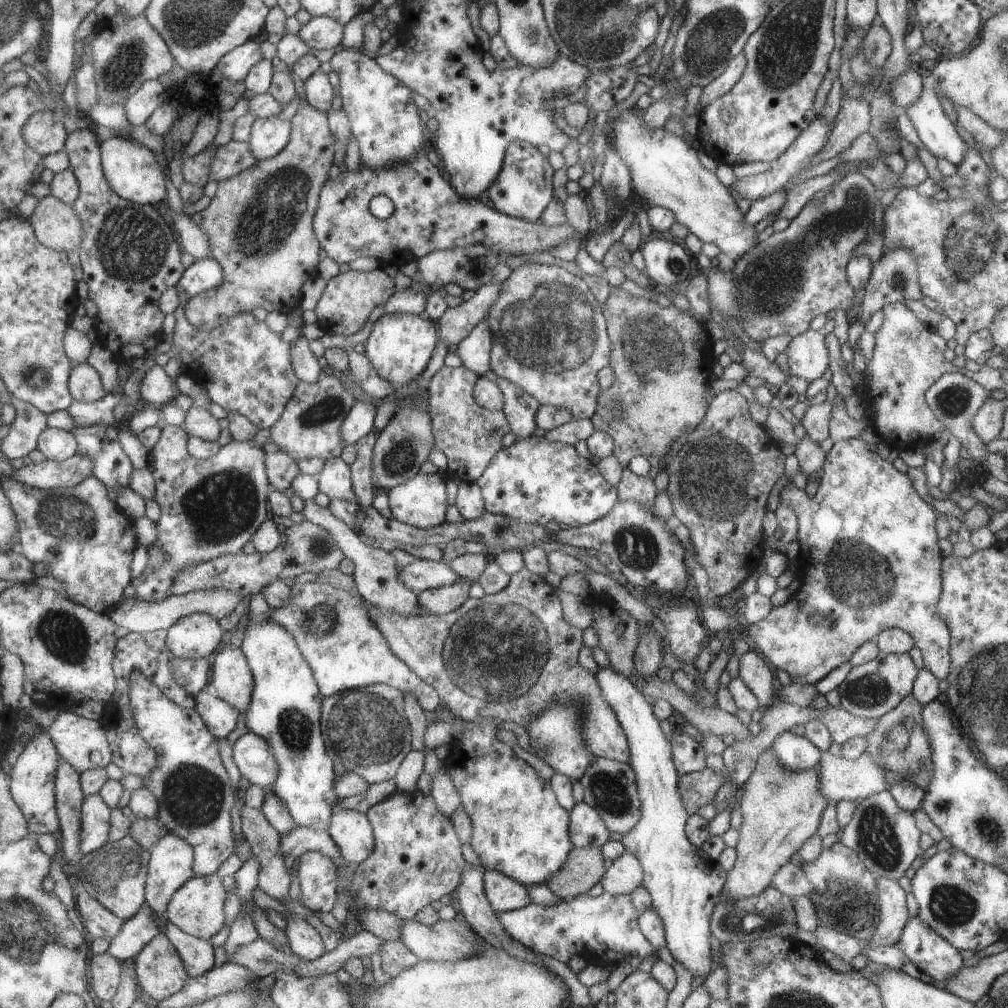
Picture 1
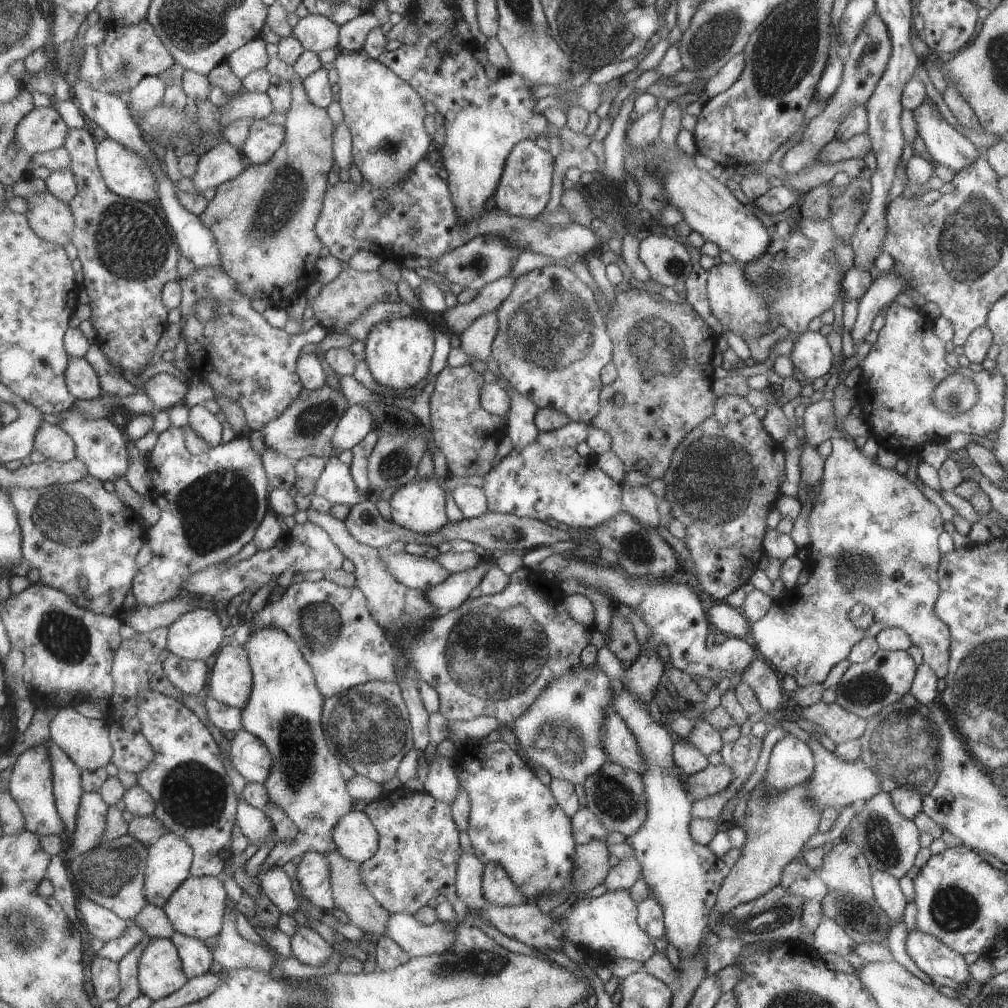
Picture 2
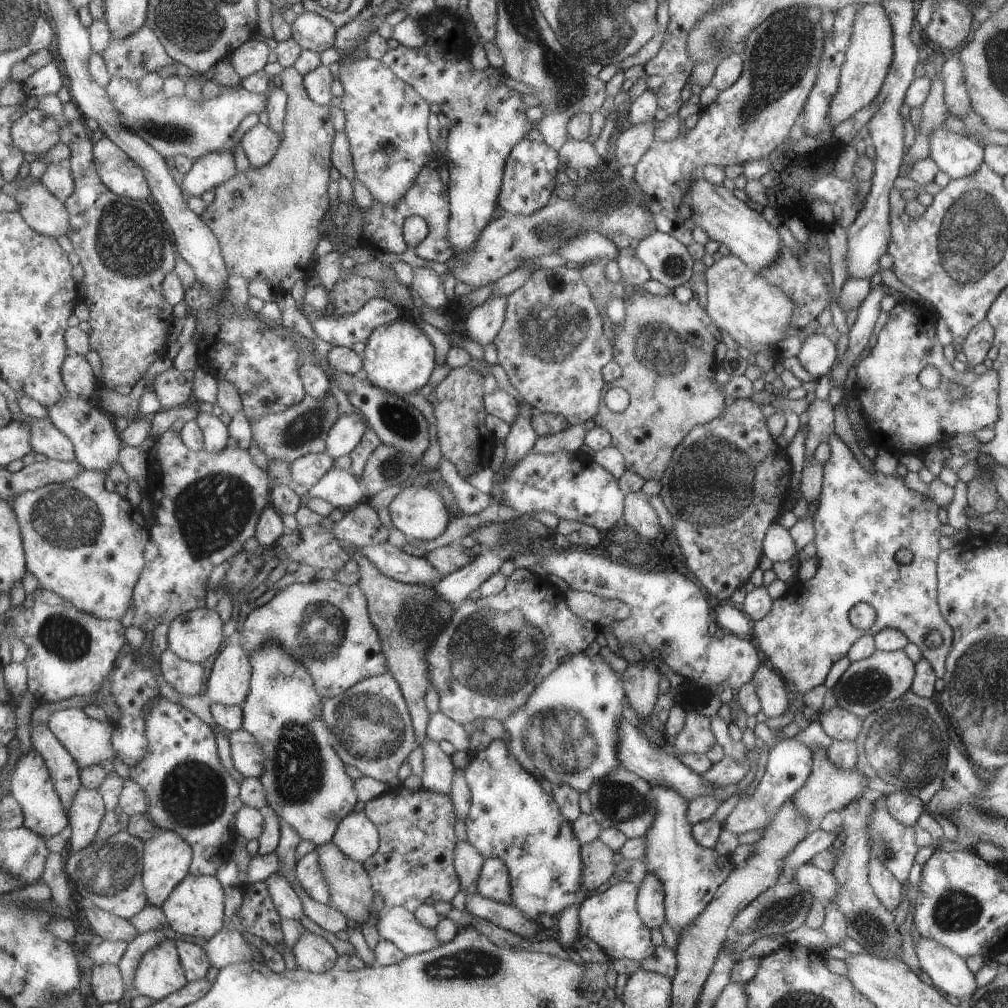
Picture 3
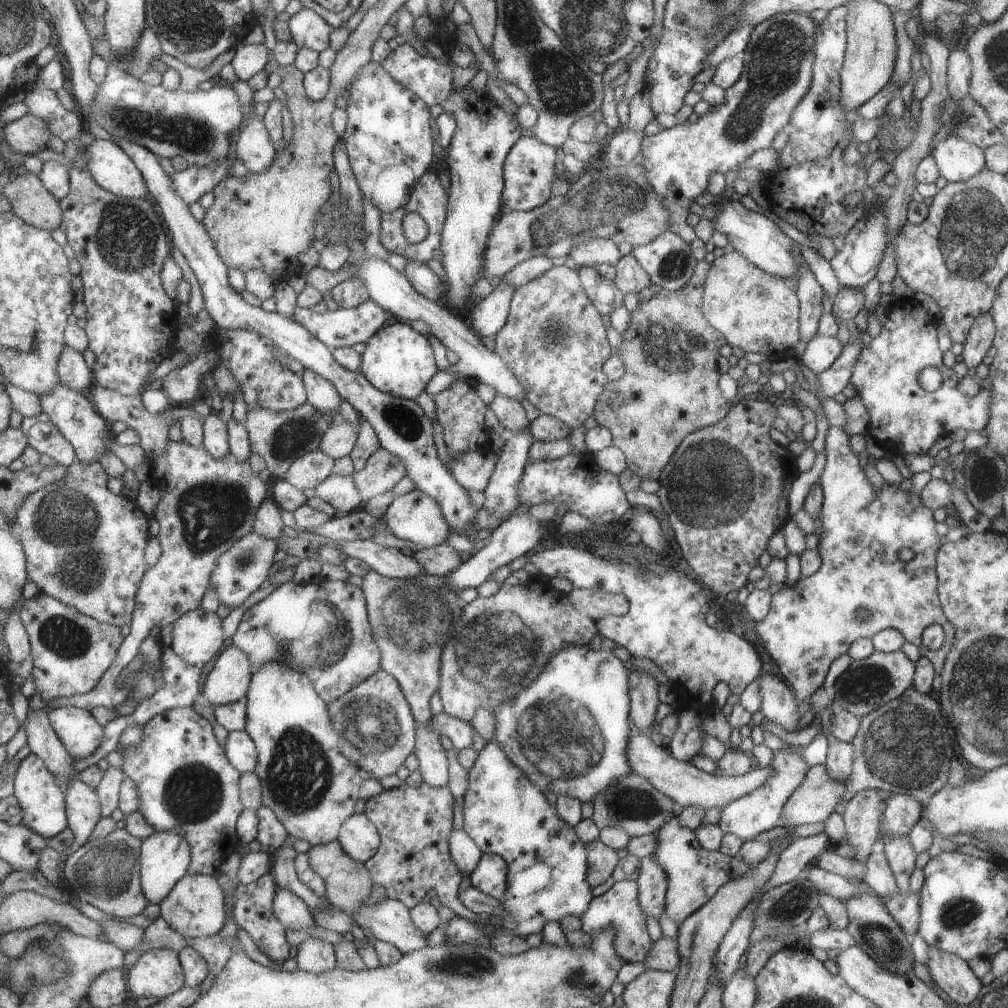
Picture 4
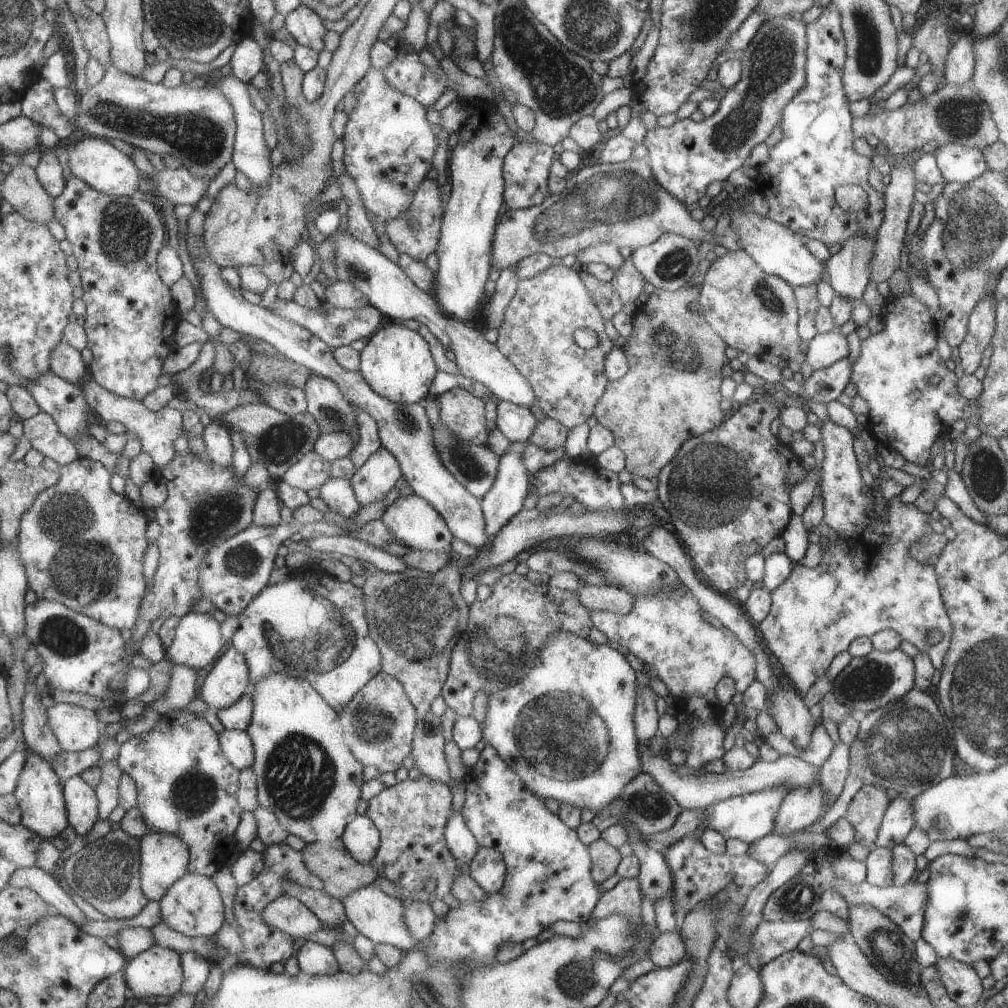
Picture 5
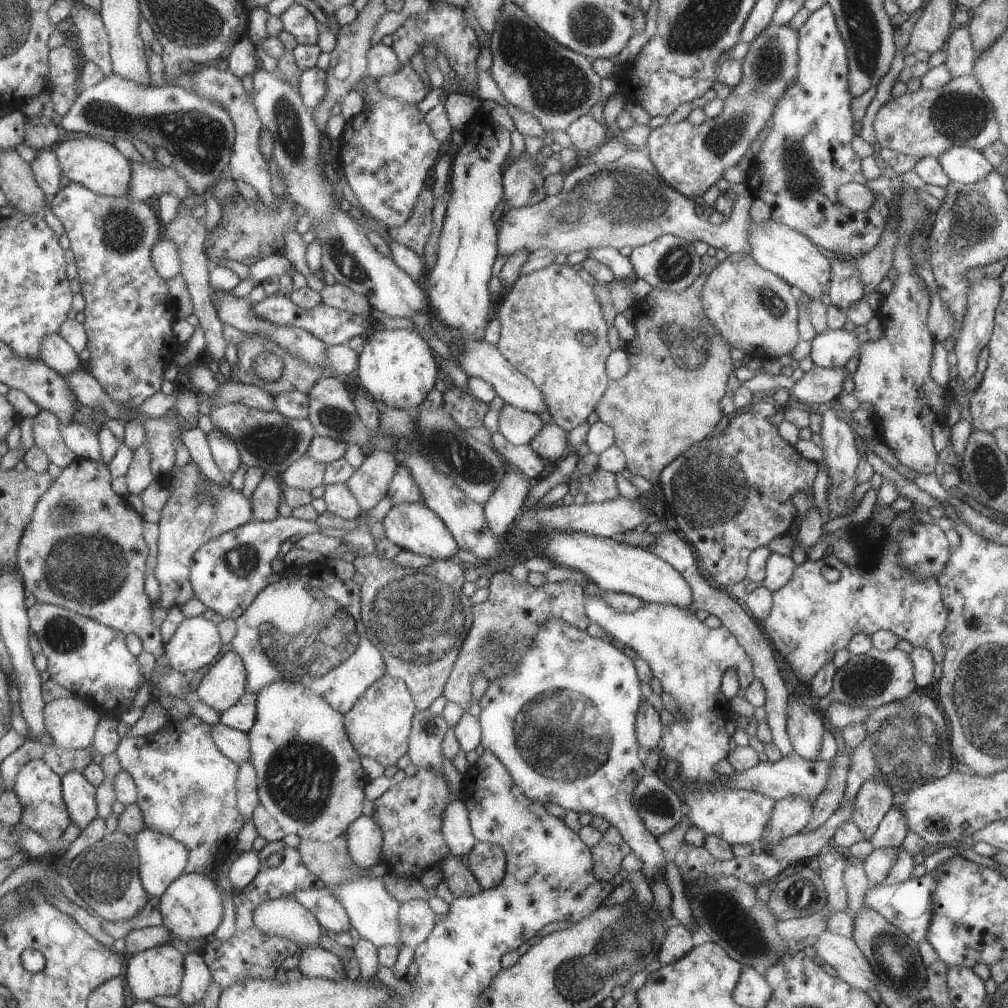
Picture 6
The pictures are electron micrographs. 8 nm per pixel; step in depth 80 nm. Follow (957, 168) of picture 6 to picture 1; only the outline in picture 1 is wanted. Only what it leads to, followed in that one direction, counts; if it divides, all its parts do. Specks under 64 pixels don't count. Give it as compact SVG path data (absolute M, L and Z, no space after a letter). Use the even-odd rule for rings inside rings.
M928 80L924 81L922 88L919 98L900 112L907 115L921 144L933 157L957 167L965 158L965 150L969 150L969 147L945 116L934 92L935 88Z

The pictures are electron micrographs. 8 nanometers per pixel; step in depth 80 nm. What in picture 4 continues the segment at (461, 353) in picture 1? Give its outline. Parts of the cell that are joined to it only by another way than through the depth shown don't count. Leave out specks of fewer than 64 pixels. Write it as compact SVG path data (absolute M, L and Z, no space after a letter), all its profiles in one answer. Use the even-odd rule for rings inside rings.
M500 281L471 310L468 320L480 339L493 336L505 324L514 288Z

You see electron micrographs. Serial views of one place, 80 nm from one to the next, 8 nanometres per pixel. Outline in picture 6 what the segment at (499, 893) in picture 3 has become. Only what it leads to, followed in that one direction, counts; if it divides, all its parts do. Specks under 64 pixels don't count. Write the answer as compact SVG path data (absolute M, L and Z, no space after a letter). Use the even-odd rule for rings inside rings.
M476 841L467 857L467 868L482 889L497 886L506 871L505 853L499 845Z

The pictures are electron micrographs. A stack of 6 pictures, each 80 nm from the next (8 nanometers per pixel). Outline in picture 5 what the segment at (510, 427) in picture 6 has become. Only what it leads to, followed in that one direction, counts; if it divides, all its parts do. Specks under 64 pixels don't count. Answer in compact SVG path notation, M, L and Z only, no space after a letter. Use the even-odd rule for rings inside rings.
M498 399L496 427L509 442L526 441L536 425L535 418L527 407Z

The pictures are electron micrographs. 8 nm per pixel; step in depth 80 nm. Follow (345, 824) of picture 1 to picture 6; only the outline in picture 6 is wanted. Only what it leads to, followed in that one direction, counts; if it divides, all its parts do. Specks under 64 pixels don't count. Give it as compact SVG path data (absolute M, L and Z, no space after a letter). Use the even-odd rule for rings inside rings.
M359 815L349 823L345 834L347 852L359 868L381 862L382 832L373 818Z

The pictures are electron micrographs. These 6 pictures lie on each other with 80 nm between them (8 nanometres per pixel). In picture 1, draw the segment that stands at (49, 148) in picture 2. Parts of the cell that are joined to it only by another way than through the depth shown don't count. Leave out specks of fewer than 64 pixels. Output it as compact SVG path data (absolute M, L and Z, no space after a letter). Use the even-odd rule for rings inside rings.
M41 110L24 127L25 142L42 156L66 150L69 132L59 112Z

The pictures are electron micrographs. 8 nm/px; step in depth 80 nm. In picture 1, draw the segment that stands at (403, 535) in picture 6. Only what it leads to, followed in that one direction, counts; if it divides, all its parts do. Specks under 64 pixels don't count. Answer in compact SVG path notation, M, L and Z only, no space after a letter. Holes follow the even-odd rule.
M431 470L421 471L415 476L388 490L387 497L392 519L411 528L425 530L433 528L445 521L447 508L446 488L440 473Z

